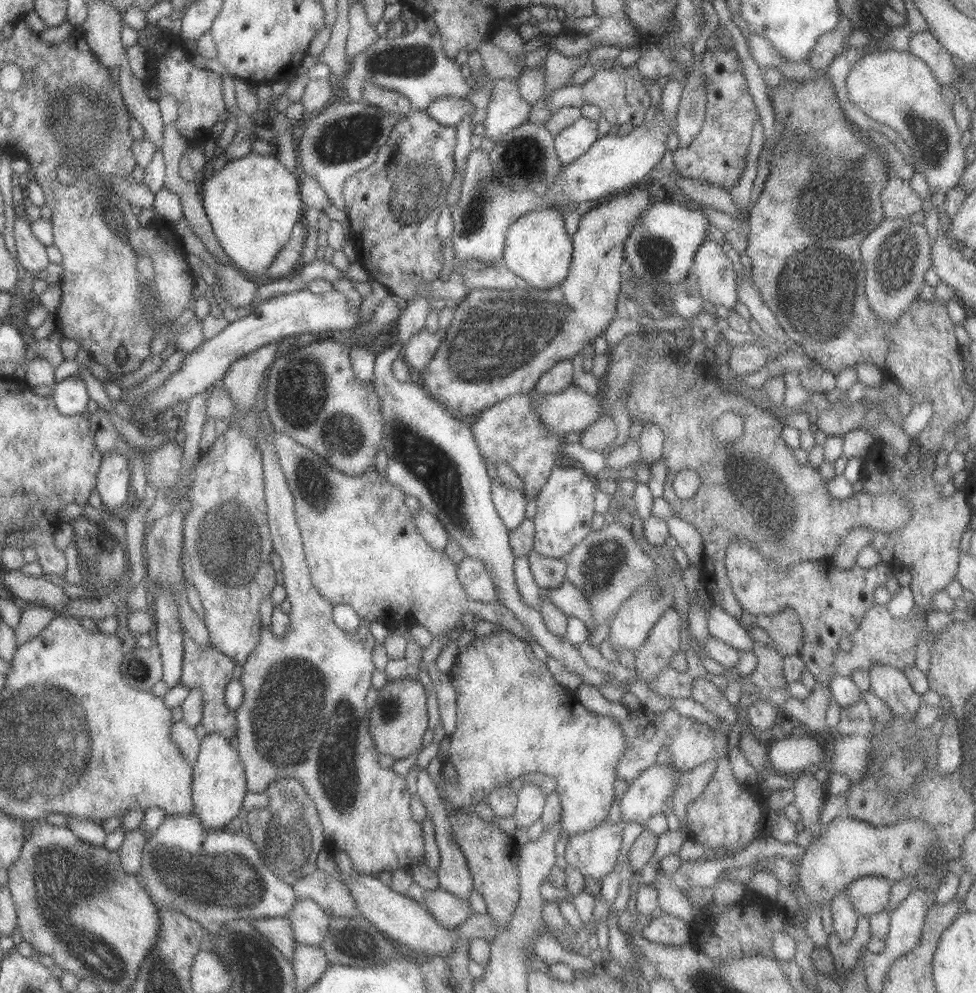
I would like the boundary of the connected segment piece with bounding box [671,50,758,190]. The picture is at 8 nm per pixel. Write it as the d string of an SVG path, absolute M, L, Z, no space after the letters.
M706 50L701 72L707 84L704 120L689 146L671 152L672 166L683 178L705 181L729 190L737 185L745 166L747 145L758 113L735 51Z

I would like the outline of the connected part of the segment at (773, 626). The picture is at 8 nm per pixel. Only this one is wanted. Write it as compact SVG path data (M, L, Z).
M783 608L773 615L757 615L755 627L767 632L772 648L781 656L798 654L803 643L803 630L793 610Z

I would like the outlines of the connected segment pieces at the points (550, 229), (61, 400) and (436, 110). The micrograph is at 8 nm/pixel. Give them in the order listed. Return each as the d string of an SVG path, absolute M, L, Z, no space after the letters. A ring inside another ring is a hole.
M555 208L531 210L507 227L501 254L502 263L533 289L557 286L567 275L572 254L571 238L565 234L562 216Z
M77 376L66 377L55 383L50 397L59 414L81 415L85 409L90 408L84 382L81 382Z
M443 96L431 102L425 112L440 126L455 128L463 118L469 117L474 112L474 107L467 98Z

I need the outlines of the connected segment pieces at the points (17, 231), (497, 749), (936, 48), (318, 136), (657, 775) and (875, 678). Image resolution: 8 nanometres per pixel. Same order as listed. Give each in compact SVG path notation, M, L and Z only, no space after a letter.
M19 210L13 219L13 238L17 262L35 278L49 262L45 255L45 245L31 234L29 222Z
M504 629L473 639L463 652L458 652L447 675L455 688L456 700L455 726L444 761L453 766L455 780L449 782L442 778L441 785L447 804L455 811L461 806L481 804L490 790L510 786L514 778L533 772L555 779L560 804L558 822L561 831L569 837L593 829L606 820L607 811L617 797L613 787L617 778L615 765L627 745L623 736L627 730L607 716L587 712L575 700L575 692L561 687L543 662L533 655L531 643L523 642Z
M929 31L911 34L908 46L907 52L922 60L942 87L955 80L957 68L951 63L952 58Z
M335 97L320 114L307 122L299 138L299 154L296 158L298 173L315 179L329 202L344 211L341 196L343 182L374 161L379 146L383 146L391 128L399 120L397 114L386 114L383 110L366 104L362 98L353 103Z
M653 763L643 769L619 795L620 823L645 826L647 820L655 813L662 812L661 806L671 798L679 784L679 773L667 765Z
M885 663L869 666L869 690L889 707L896 718L903 722L914 720L921 706L920 695L908 683L904 672Z

